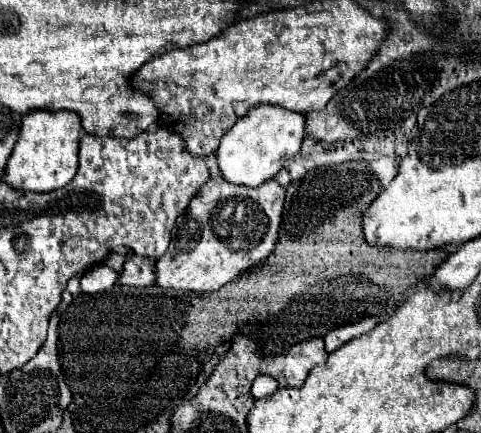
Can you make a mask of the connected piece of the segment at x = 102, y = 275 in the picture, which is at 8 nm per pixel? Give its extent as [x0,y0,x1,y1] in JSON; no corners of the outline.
[81,263,117,293]

